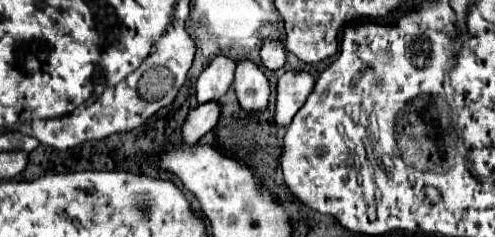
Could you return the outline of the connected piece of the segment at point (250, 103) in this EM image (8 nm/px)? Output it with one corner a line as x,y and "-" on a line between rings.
239,61
233,81
237,101
245,113
259,115
269,101
269,81
253,61

